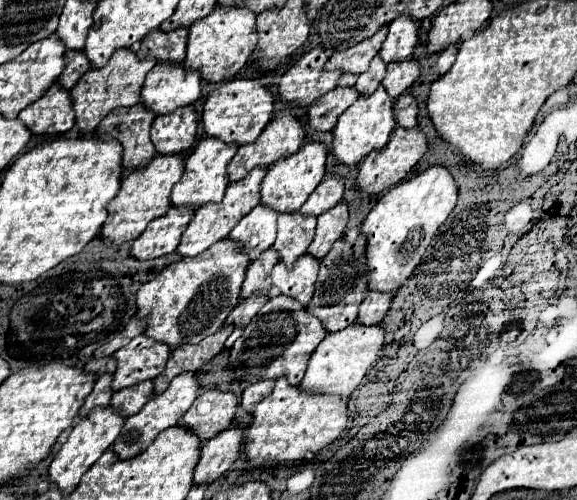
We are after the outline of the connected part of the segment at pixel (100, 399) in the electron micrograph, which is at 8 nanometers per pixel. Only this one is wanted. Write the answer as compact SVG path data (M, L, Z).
M103 374L97 378L95 386L93 386L93 392L87 396L83 408L81 408L81 418L89 416L89 412L95 408L95 406L107 406L111 396L113 396L113 390L111 390L111 380L113 376L111 374Z

